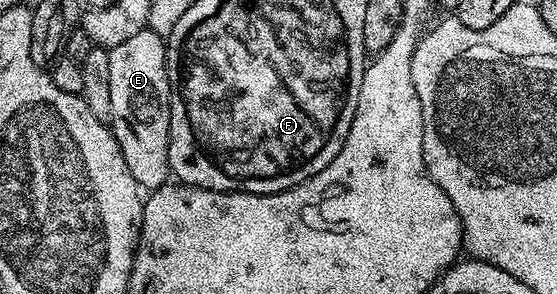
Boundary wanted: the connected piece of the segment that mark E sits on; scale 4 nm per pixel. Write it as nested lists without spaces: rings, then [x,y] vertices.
[[[147,30],[128,38],[128,42],[120,42],[120,46],[109,49],[109,54],[108,86],[112,102],[109,127],[124,154],[124,162],[128,162],[128,170],[132,170],[132,178],[136,178],[139,188],[143,190],[161,188],[171,175],[170,83],[166,73],[166,40]]]

